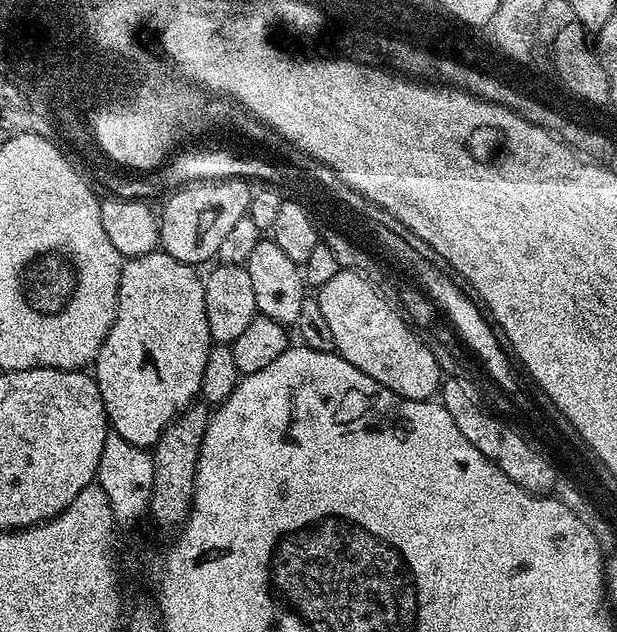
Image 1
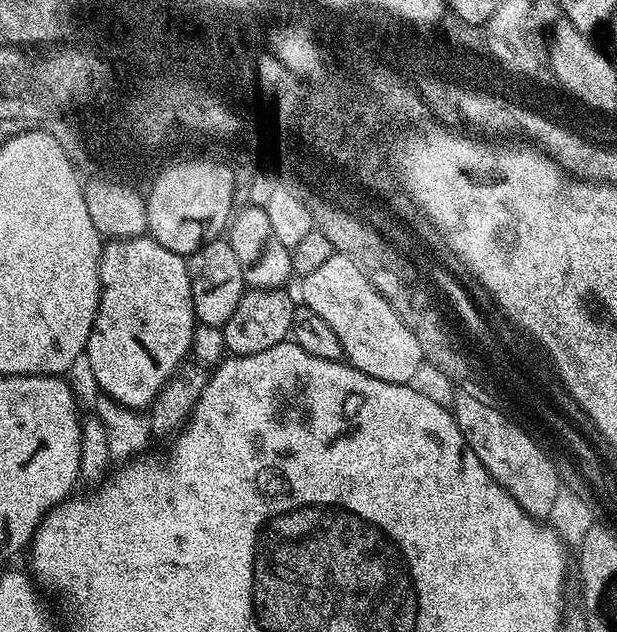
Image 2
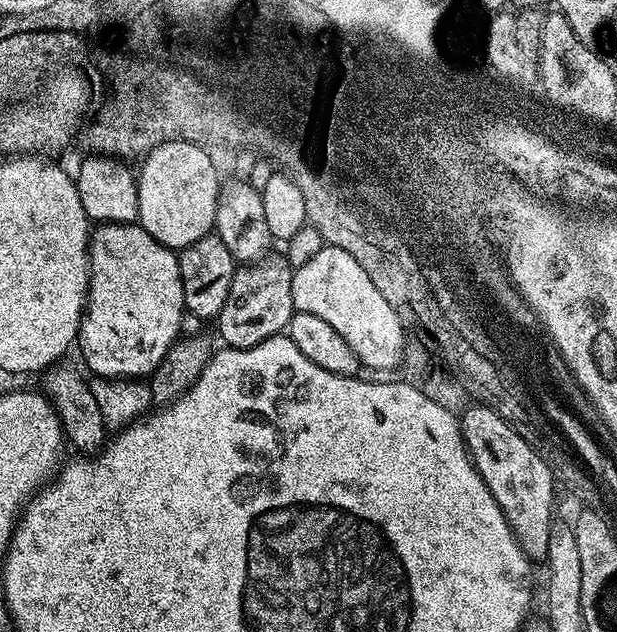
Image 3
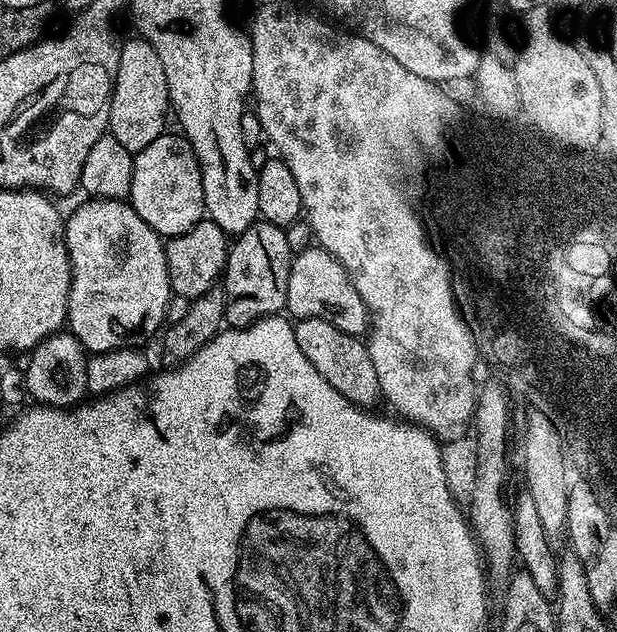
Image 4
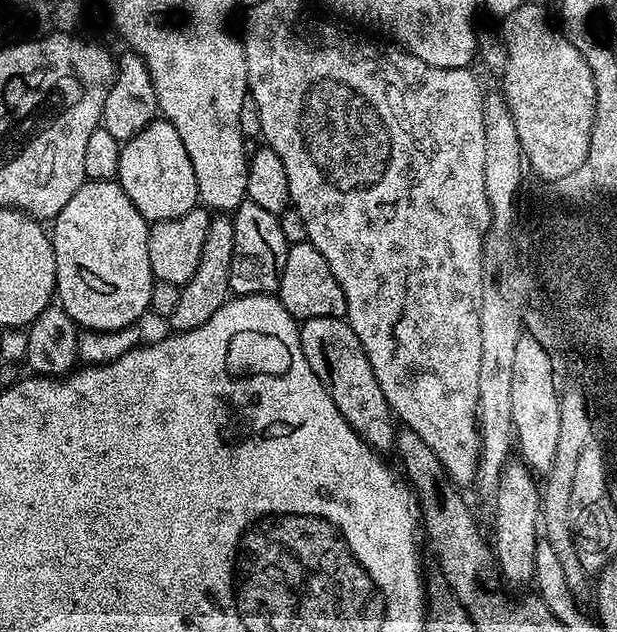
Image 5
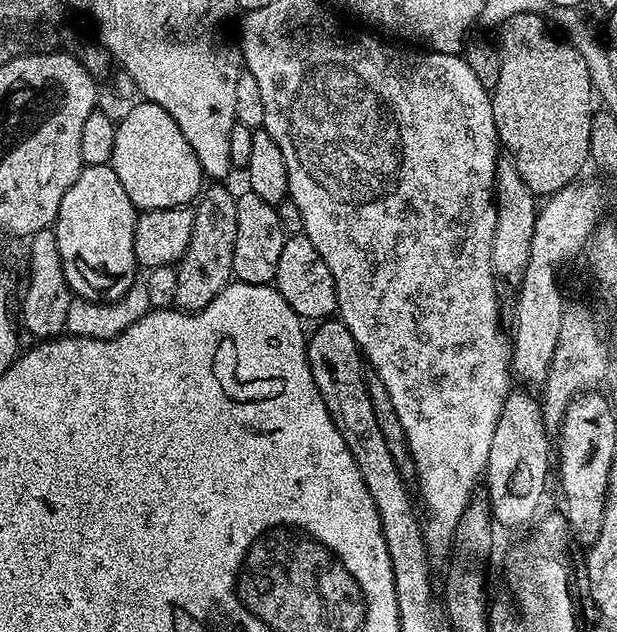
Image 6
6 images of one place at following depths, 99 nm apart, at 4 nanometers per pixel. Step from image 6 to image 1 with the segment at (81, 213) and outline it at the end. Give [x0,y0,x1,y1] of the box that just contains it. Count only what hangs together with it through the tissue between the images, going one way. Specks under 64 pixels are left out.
[94,250,214,449]

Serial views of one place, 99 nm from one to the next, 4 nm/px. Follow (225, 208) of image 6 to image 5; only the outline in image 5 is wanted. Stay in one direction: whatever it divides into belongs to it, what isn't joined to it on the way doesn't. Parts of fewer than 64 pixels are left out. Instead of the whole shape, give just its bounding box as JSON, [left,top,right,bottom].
[170,214,234,332]

